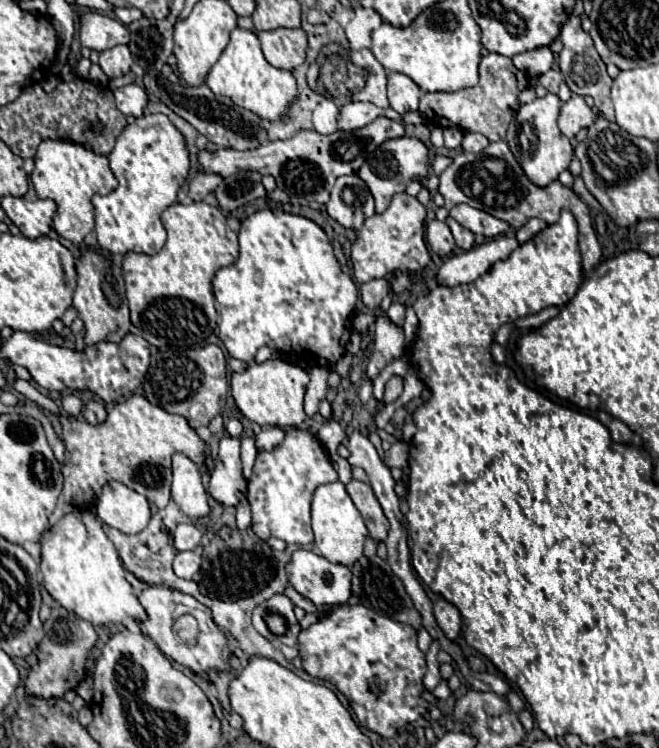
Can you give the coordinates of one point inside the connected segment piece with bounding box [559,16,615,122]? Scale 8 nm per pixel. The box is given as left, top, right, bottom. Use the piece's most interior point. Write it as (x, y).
(586, 75)

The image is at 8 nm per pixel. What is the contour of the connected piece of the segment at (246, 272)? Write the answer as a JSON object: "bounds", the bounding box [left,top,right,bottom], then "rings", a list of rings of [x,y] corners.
{"bounds":[213,210,357,364],"rings":[[[259,210],[241,222],[239,230],[239,258],[219,268],[213,278],[213,292],[217,300],[217,312],[221,316],[219,338],[225,344],[231,358],[253,362],[261,346],[275,348],[285,354],[301,354],[315,364],[335,364],[347,348],[351,336],[351,320],[355,314],[357,286],[351,276],[343,274],[337,262],[327,234],[309,218],[289,214],[283,210]]]}

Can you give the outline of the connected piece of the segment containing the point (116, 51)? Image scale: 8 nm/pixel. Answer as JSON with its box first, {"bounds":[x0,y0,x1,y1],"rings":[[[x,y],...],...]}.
{"bounds":[99,46,131,78],"rings":[[[115,46],[109,50],[103,50],[99,56],[99,66],[109,78],[119,78],[131,72],[131,52],[127,46]]]}

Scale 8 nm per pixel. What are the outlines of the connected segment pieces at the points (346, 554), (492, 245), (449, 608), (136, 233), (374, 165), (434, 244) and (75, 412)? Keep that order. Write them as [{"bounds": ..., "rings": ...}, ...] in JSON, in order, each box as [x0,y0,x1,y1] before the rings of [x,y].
[{"bounds":[311,482,367,566],"rings":[[[331,482],[315,490],[313,502],[311,502],[311,524],[313,524],[313,534],[315,534],[315,546],[327,560],[351,566],[359,556],[363,556],[363,542],[367,538],[367,526],[359,510],[355,508],[353,500],[347,496],[345,484]]]},{"bounds":[437,236,519,288],"rings":[[[501,236],[481,246],[475,246],[469,252],[459,252],[443,262],[443,266],[437,272],[437,282],[441,286],[451,288],[477,280],[495,264],[495,260],[507,258],[517,246],[519,242],[515,240],[515,236]]]},{"bounds":[433,598,463,640],"rings":[[[439,598],[435,602],[433,614],[435,614],[435,620],[437,620],[439,628],[445,632],[445,636],[449,640],[455,640],[457,634],[459,634],[459,630],[461,630],[461,622],[463,622],[459,610],[451,602],[447,602],[445,598]]]},{"bounds":[93,114,189,254],"rings":[[[165,114],[139,116],[117,136],[115,146],[109,152],[109,164],[119,184],[105,196],[93,196],[99,248],[109,250],[111,254],[125,254],[127,250],[157,254],[167,238],[161,224],[161,212],[177,200],[177,192],[189,174],[185,136]]]},{"bounds":[359,136,429,212],"rings":[[[401,136],[401,138],[385,140],[369,156],[369,160],[363,164],[363,168],[359,172],[359,178],[369,186],[371,194],[375,198],[377,212],[383,212],[391,204],[391,200],[397,192],[403,192],[411,180],[425,178],[427,172],[429,172],[429,150],[427,150],[427,146],[417,138]]]},{"bounds":[427,220,455,258],"rings":[[[439,220],[427,222],[427,242],[429,242],[431,250],[435,254],[439,254],[441,258],[455,252],[455,240],[445,222],[439,222]]]},{"bounds":[62,394,83,417],"rings":[[[69,394],[62,397],[62,407],[69,416],[78,417],[83,404],[75,394]]]}]

